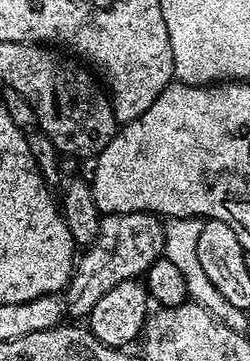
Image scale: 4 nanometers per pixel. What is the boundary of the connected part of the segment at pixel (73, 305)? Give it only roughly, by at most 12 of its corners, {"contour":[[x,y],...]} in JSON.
{"contour":[[151,212],[102,215],[96,244],[76,261],[63,308],[95,302],[144,277],[165,254]]}

